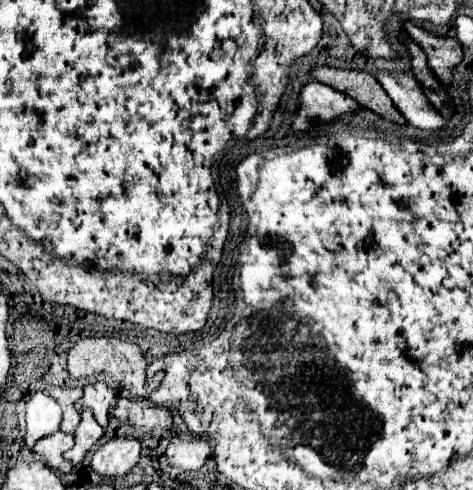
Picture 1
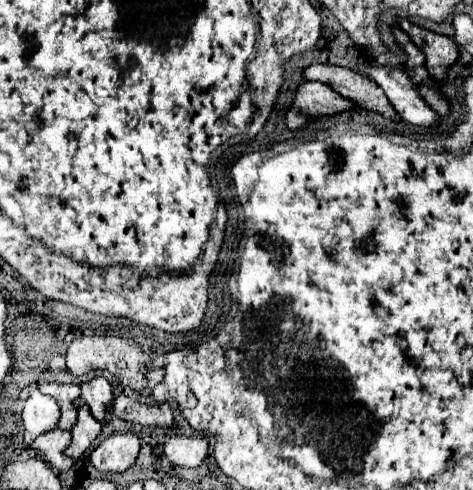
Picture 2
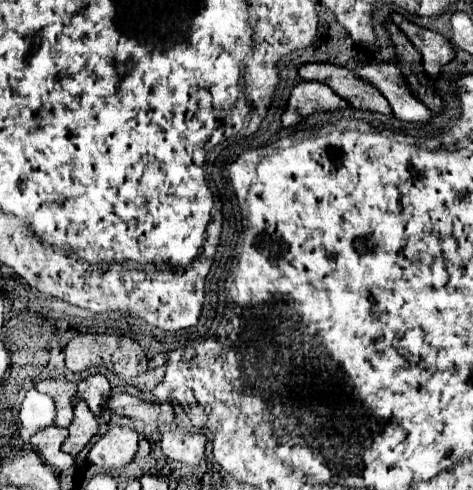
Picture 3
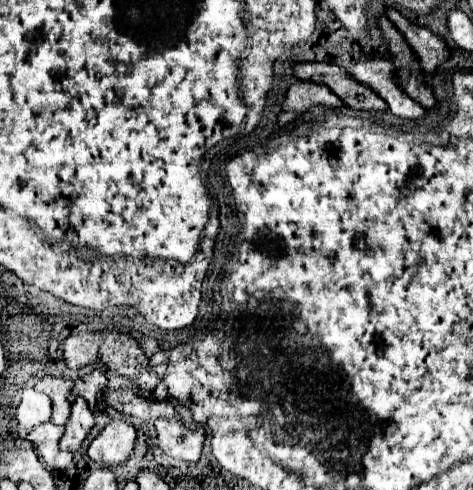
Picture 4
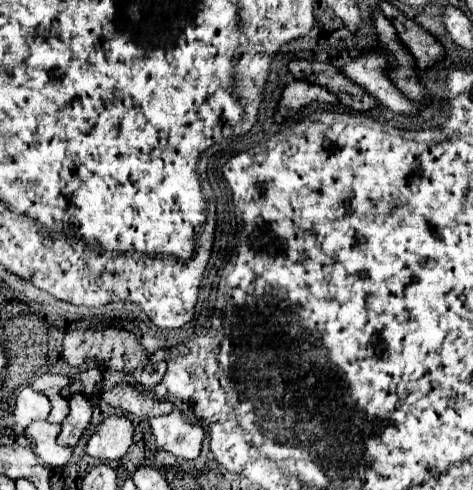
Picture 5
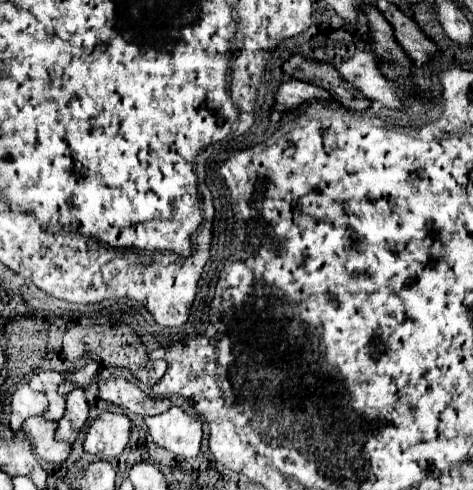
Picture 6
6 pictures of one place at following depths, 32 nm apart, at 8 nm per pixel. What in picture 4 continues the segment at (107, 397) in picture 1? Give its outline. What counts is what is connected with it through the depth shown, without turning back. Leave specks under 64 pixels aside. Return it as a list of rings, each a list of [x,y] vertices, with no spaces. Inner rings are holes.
[[[92,370],[90,374],[86,374],[86,376],[82,378],[82,382],[86,384],[86,390],[74,390],[74,392],[76,392],[76,396],[86,398],[88,404],[94,408],[96,402],[100,400],[102,390],[106,388],[106,376],[104,376],[102,372],[98,372],[98,370]]]

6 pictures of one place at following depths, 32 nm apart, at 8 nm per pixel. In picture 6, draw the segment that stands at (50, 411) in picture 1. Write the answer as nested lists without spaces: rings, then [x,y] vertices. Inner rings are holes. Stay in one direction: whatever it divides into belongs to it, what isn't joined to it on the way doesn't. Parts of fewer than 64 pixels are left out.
[[[26,382],[16,384],[12,396],[10,396],[10,428],[18,432],[22,428],[22,422],[28,416],[42,414],[46,410],[48,402],[44,398],[44,392],[34,392]]]

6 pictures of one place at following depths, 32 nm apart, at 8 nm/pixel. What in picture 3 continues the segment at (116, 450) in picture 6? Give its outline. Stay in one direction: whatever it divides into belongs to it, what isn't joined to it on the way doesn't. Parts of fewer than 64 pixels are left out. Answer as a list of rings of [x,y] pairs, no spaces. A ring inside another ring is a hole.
[[[110,424],[106,434],[100,436],[98,442],[90,448],[90,462],[100,466],[102,470],[122,468],[126,466],[138,448],[138,434],[130,426]]]

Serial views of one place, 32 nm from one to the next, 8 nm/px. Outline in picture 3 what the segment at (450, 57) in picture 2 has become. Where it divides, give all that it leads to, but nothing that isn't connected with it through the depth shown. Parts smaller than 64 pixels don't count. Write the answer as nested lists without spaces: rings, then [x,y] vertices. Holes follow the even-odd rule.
[[[392,12],[390,18],[392,18],[392,22],[396,26],[402,28],[402,32],[408,36],[408,40],[412,42],[412,46],[420,52],[422,66],[424,66],[424,70],[426,70],[428,76],[432,76],[432,78],[438,76],[440,68],[454,58],[454,48],[452,48],[452,44],[444,36],[408,22],[398,12]]]

